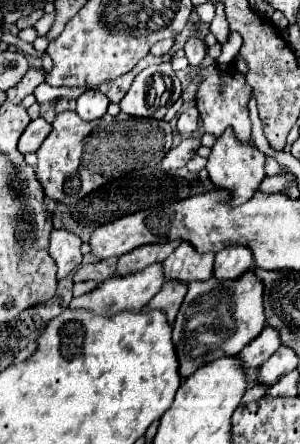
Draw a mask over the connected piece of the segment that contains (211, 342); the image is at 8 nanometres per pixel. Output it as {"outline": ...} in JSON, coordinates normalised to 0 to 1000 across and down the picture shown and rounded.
{"outline":[[[827,606],[793,633],[640,633],[580,723],[580,777],[600,813],[600,845],[627,849],[680,818],[800,795],[887,736],[873,687],[873,633]]]}

